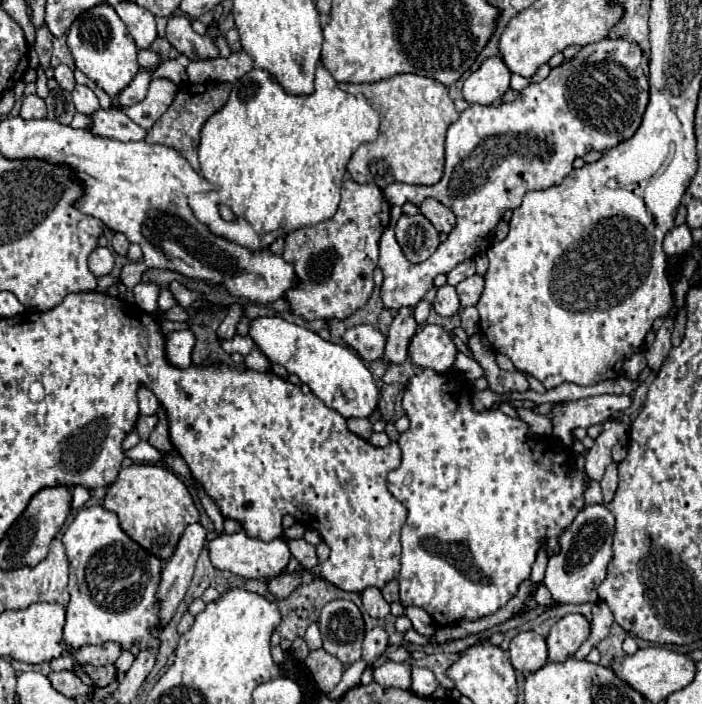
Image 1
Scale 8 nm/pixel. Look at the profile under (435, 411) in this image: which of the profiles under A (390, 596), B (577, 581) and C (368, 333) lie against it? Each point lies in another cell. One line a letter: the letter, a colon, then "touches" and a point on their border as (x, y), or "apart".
A: touches (399, 590)
B: touches (563, 531)
C: apart

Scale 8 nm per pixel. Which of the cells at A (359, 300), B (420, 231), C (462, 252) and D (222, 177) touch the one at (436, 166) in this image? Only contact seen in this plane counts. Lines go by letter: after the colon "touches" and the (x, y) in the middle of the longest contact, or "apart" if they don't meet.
A: touches (367, 183)
B: apart
C: touches (443, 168)
D: touches (370, 141)

